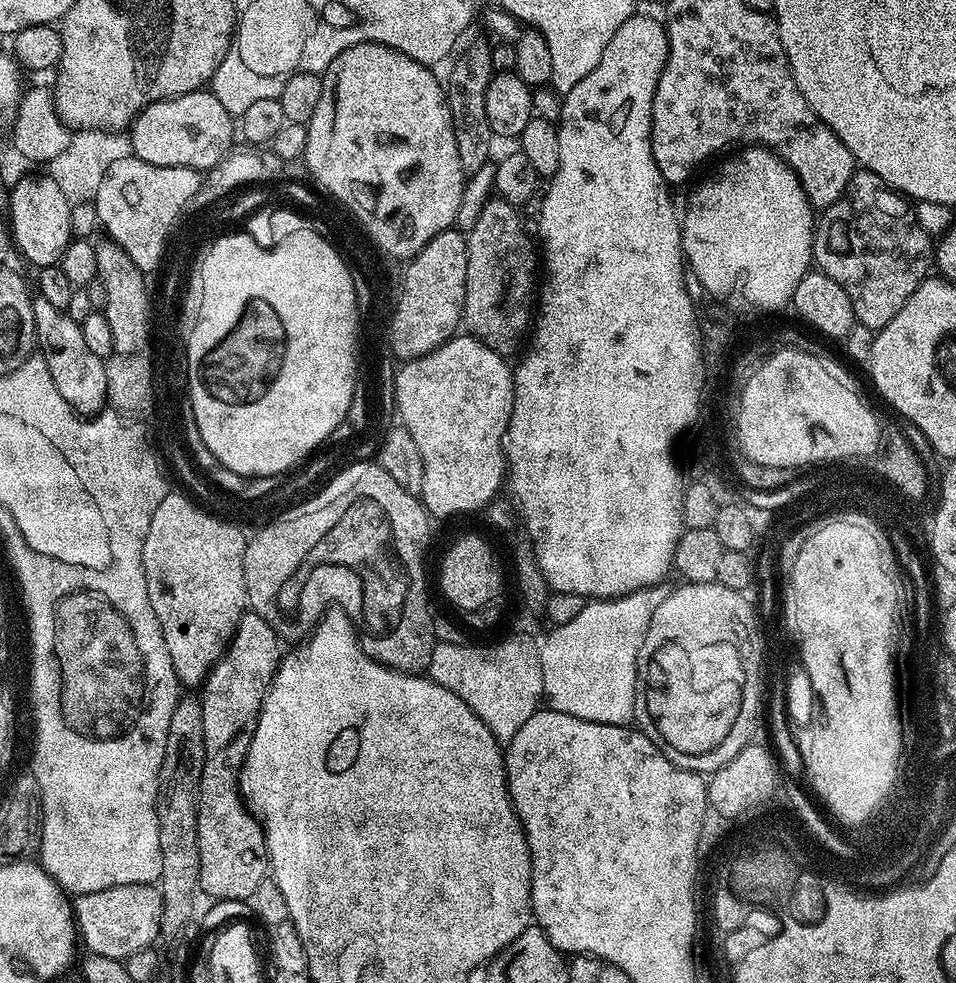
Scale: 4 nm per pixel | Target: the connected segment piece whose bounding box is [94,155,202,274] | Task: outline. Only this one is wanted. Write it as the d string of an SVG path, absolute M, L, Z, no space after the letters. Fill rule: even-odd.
M130 155L121 158L104 171L104 177L100 181L94 203L98 210L100 228L105 232L107 239L114 243L138 266L145 274L153 273L158 268L157 256L160 253L160 245L163 243L164 232L176 215L177 208L186 208L195 192L199 193L202 188L202 176L194 168L175 168L174 166L154 166L150 162L142 162L137 156Z

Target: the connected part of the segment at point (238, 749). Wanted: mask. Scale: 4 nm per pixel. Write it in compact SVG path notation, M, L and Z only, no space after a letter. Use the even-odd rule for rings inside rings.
M251 610L245 611L244 615L240 617L232 640L228 643L228 649L225 650L219 662L208 673L208 678L202 685L204 693L200 692L198 696L202 708L202 723L205 731L205 764L202 766L200 804L197 806L198 855L201 859L200 890L212 895L216 902L222 902L222 900L240 900L240 902L246 902L254 894L254 890L258 890L258 886L265 883L266 877L270 872L268 847L264 841L264 829L261 828L259 820L248 811L248 806L244 803L244 798L240 794L240 769L244 766L244 759L246 758L248 747L252 741L252 735L256 729L256 720L260 716L260 707L264 705L264 695L268 693L268 688L272 684L274 674L280 666L282 659L280 647L282 647L282 641L277 636L275 630L266 622L266 618L262 618L258 613Z

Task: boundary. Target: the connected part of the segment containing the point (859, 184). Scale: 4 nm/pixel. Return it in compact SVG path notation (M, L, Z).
M860 170L848 183L844 197L819 213L812 259L819 271L846 290L857 321L879 330L906 306L910 294L929 275L934 264L934 240L922 230L913 205L901 193L882 182L878 174Z

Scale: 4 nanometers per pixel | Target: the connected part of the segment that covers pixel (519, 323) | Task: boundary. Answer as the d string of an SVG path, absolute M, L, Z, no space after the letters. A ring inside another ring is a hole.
M489 198L486 206L482 206L482 214L478 214L478 222L474 222L474 226L466 233L468 261L462 324L467 335L475 336L487 348L505 358L511 357L511 352L521 351L520 343L523 340L525 343L529 335L530 325L534 320L534 301L538 296L538 283L536 284L538 248L537 245L536 248L532 245L533 237L524 229L524 220L516 212L519 212L517 205L499 198Z

